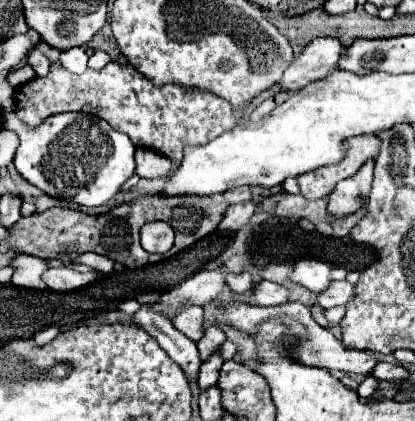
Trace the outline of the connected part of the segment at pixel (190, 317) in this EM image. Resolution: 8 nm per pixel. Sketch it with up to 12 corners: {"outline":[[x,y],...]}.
{"outline":[[186,305],[172,321],[192,341],[200,341],[203,308]]}

